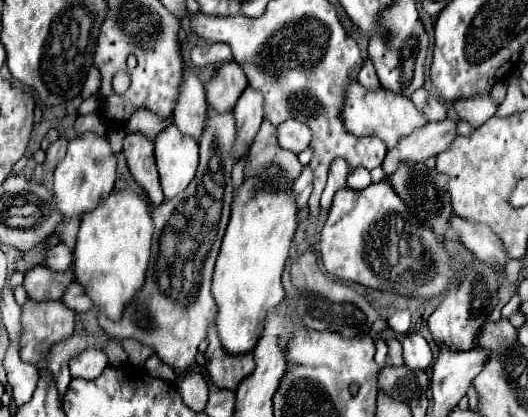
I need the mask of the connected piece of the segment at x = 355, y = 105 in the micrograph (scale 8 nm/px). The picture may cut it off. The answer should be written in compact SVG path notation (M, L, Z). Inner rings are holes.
M351 80L345 88L345 102L343 102L343 124L347 130L355 136L377 136L381 138L387 148L395 148L399 138L405 134L411 134L413 130L427 124L425 114L411 102L411 98L401 94L391 94L391 90L385 90L383 86L377 86L377 90L365 90L357 80Z

